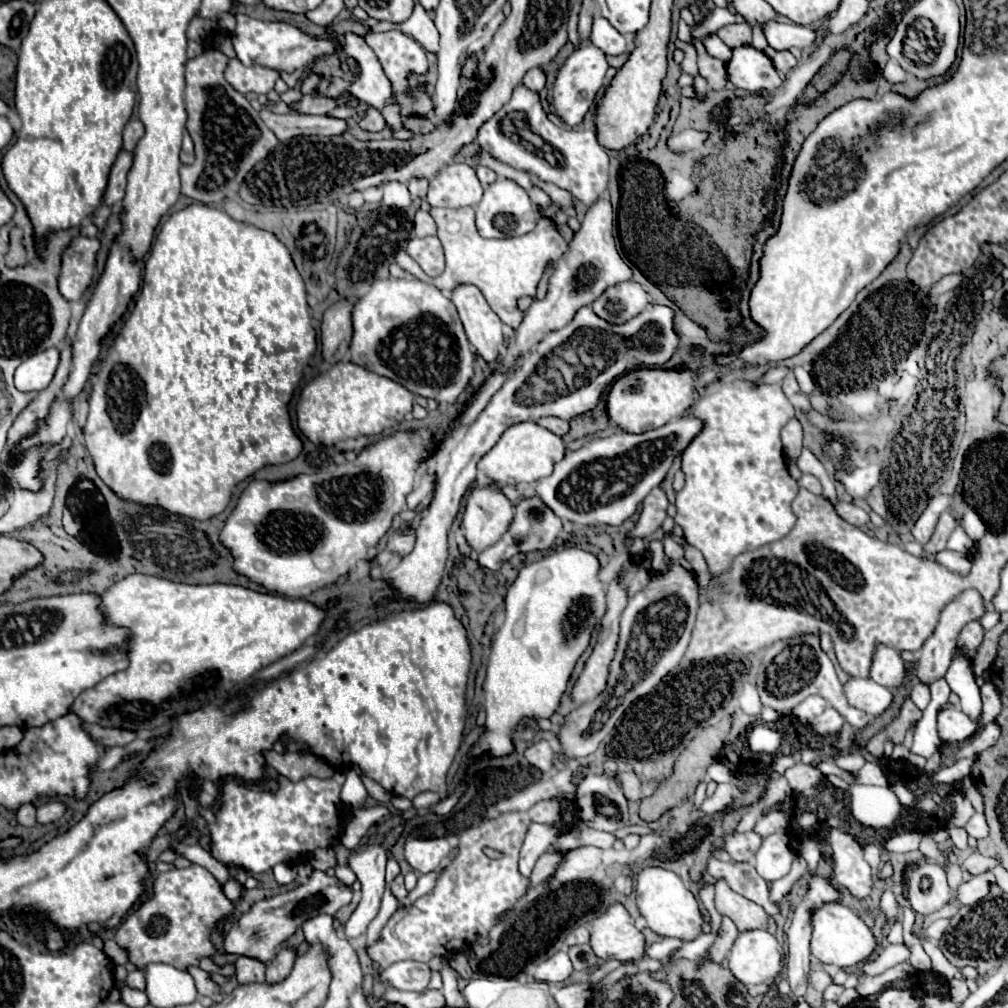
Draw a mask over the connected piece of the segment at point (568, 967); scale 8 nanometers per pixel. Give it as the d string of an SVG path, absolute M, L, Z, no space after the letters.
M556 952L548 960L540 962L534 970L534 978L540 982L548 982L548 984L566 982L570 974L572 974L572 962L566 952Z

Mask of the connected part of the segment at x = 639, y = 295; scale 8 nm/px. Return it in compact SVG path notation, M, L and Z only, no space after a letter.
M628 280L620 282L604 292L594 304L592 310L602 320L608 320L610 324L624 324L630 318L638 316L648 304L648 294L642 290L640 284Z

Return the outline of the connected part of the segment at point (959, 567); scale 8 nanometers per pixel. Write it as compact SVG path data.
M944 550L940 554L936 554L936 560L946 566L950 572L958 574L958 576L966 576L972 568L972 560L968 554L958 554L958 552L950 552L950 550Z

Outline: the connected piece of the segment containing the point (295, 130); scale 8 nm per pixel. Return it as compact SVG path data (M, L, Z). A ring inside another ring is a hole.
M262 108L260 118L276 134L278 140L288 140L294 136L310 136L310 134L322 134L322 136L346 134L346 122L328 116L306 116L306 114L280 116L270 112L268 108Z

